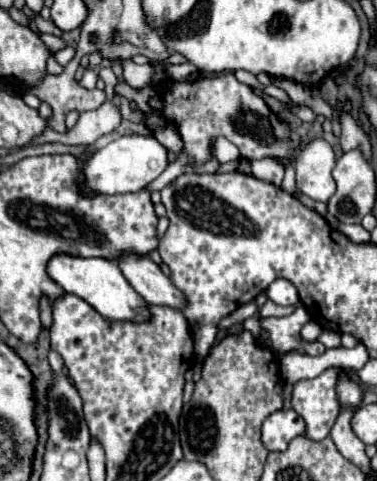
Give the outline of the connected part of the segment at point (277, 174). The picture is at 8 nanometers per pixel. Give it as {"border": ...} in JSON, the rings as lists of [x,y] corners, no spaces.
{"border":[[[263,158],[263,160],[253,160],[251,162],[251,174],[259,180],[265,180],[269,184],[275,184],[275,186],[281,186],[283,182],[283,166],[273,160],[273,158]]]}

